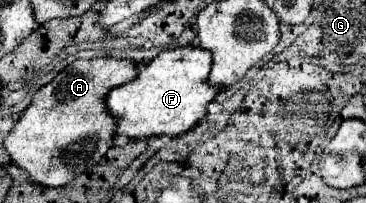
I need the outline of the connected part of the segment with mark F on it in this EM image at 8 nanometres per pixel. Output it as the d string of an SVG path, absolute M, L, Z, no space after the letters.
M180 46L174 50L164 50L140 68L138 76L114 88L106 96L110 114L116 118L116 136L128 138L150 138L150 136L178 136L190 130L204 114L206 104L218 94L218 86L208 84L208 72L212 64L212 54L196 46Z

